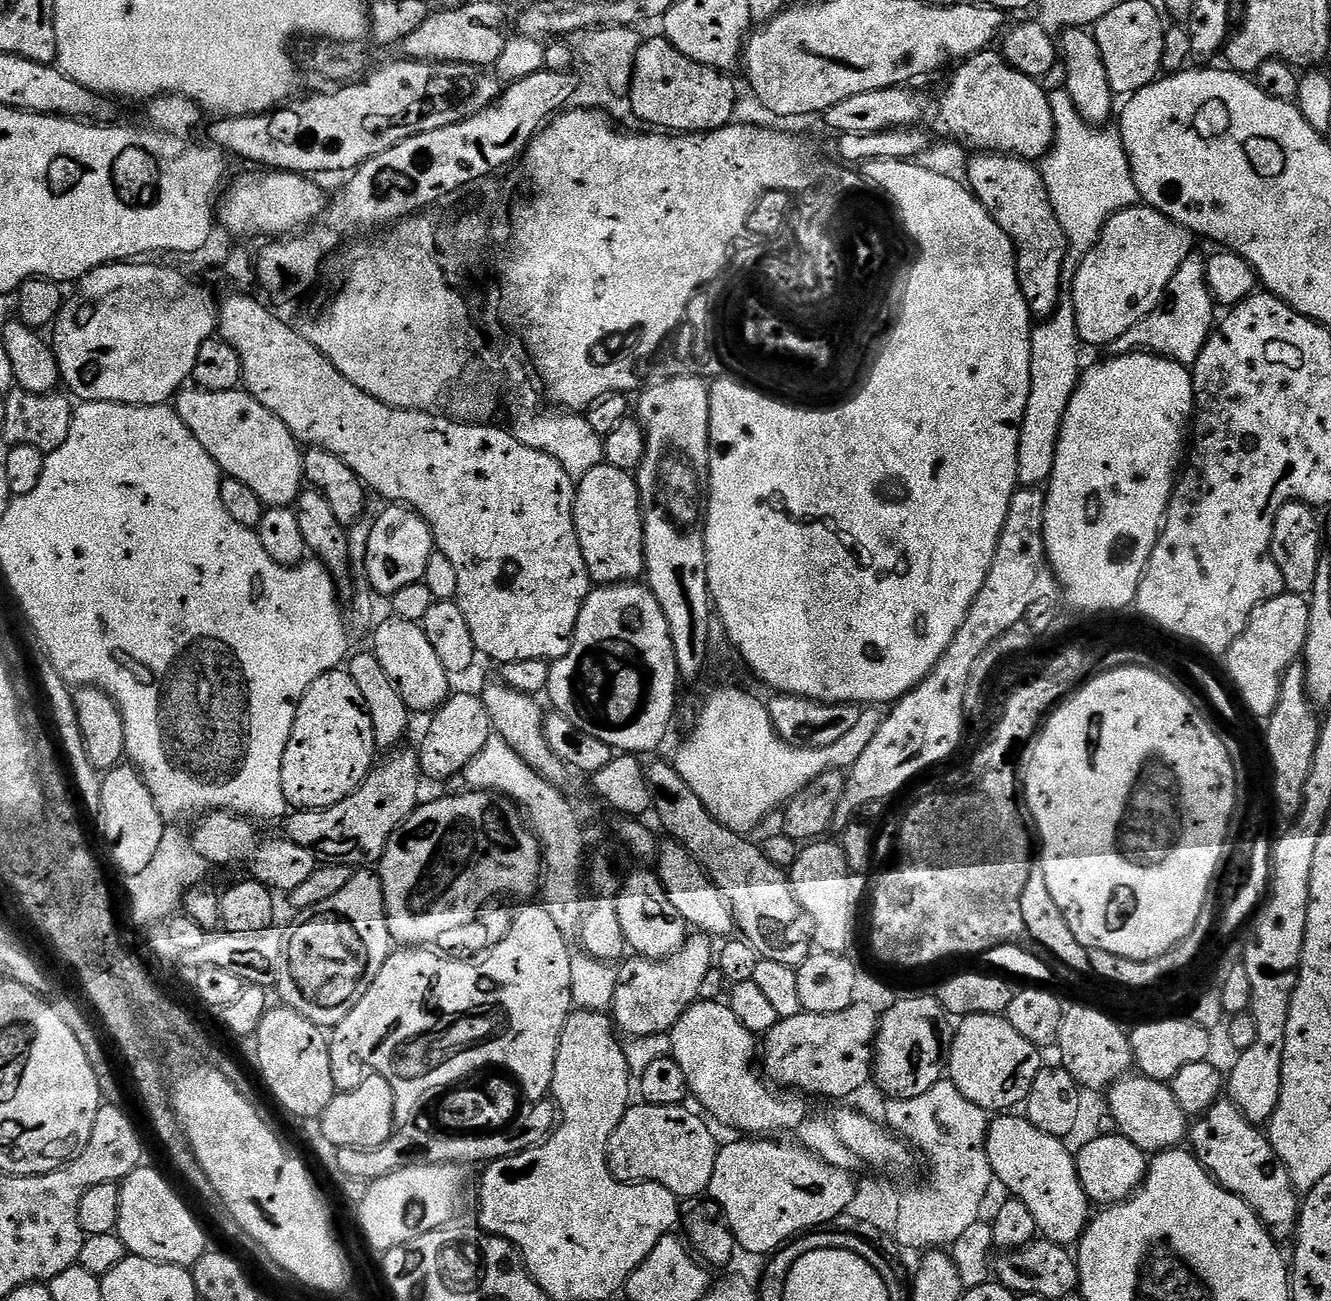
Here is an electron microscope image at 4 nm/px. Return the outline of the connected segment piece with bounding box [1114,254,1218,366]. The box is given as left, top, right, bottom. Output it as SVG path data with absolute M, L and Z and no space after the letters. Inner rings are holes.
M1193 254L1186 258L1186 262L1182 262L1178 274L1174 274L1170 286L1164 292L1160 305L1116 340L1114 348L1117 353L1125 354L1140 349L1151 352L1153 356L1176 360L1185 366L1195 364L1218 320L1218 305L1208 288L1208 269L1205 261L1199 260L1198 256Z

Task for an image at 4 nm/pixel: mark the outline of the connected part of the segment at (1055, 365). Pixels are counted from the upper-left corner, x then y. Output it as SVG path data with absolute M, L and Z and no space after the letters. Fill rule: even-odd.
M1061 299L1054 314L1032 329L1030 402L1026 402L1026 414L1018 442L1018 481L1023 487L1047 485L1052 476L1062 418L1082 375L1080 348L1082 349L1082 341L1076 329L1074 306L1071 299Z

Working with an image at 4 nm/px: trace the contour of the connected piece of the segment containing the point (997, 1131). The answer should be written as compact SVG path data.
M1000 1114L988 1125L988 1137L986 1138L986 1154L990 1158L992 1175L997 1181L1004 1183L1004 1188L1015 1199L1020 1200L1030 1210L1034 1217L1037 1233L1051 1244L1063 1244L1072 1246L1080 1239L1084 1229L1088 1227L1090 1219L1090 1201L1082 1182L1078 1178L1076 1169L1076 1157L1066 1148L1063 1139L1050 1134L1042 1134L1038 1126L1034 1126L1023 1115Z

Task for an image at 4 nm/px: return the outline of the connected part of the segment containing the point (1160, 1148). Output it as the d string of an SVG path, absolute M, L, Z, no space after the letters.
M1128 1074L1107 1089L1106 1096L1108 1096L1108 1100L1106 1099L1106 1112L1116 1121L1119 1135L1124 1136L1130 1142L1134 1142L1134 1146L1141 1148L1145 1154L1166 1152L1170 1148L1185 1143L1190 1132L1190 1120L1189 1117L1184 1115L1182 1106L1178 1106L1171 1087L1167 1083L1152 1080L1148 1076Z

